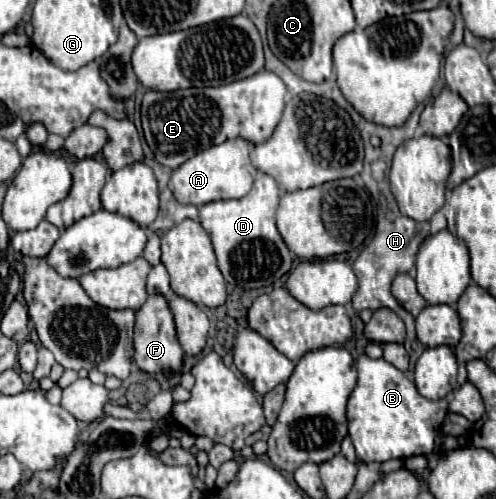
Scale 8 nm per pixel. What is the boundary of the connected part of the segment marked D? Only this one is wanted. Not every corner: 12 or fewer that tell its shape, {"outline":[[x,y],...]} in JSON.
{"outline":[[252,177],[238,200],[200,206],[224,280],[266,288],[292,264],[280,188]]}

